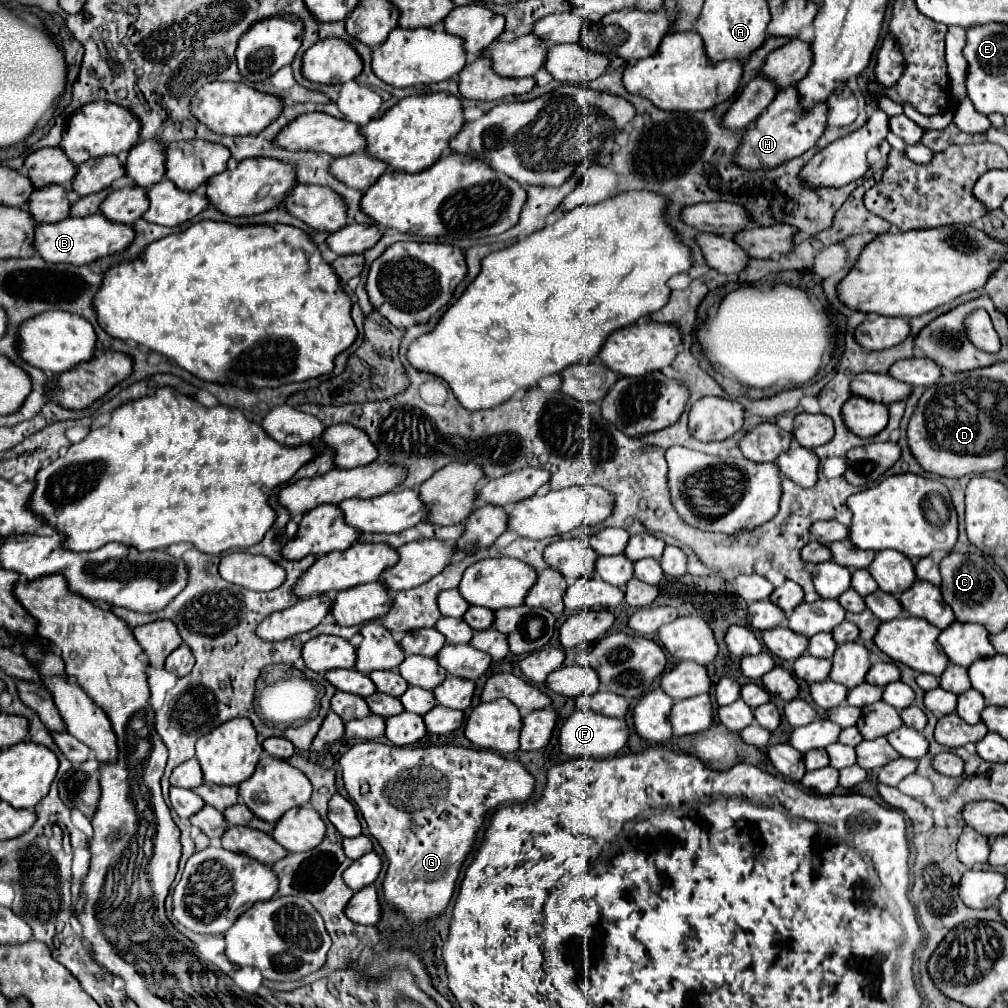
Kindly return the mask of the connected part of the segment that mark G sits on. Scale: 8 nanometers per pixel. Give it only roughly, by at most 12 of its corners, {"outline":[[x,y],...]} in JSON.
{"outline":[[358,742],[348,798],[384,900],[444,916],[486,812],[534,778],[490,750]]}

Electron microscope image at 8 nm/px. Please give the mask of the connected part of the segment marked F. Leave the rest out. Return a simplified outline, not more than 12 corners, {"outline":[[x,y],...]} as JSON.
{"outline":[[576,710],[560,728],[570,758],[608,758],[628,740],[624,720]]}

